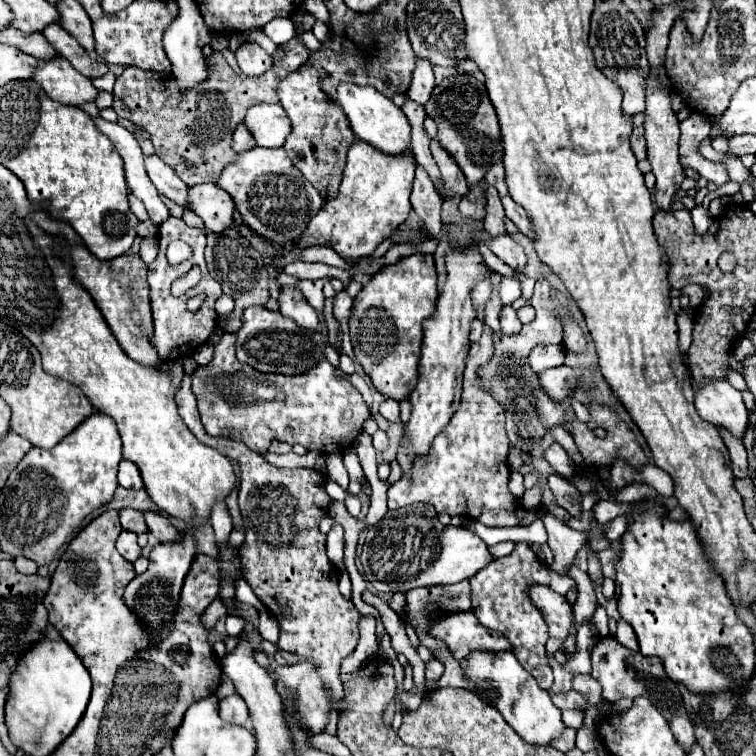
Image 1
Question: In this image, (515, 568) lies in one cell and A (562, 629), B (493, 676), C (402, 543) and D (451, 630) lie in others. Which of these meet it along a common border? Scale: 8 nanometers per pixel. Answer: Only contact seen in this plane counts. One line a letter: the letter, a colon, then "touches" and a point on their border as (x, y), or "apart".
A: touches (536, 606)
B: touches (527, 670)
C: touches (481, 568)
D: touches (493, 629)

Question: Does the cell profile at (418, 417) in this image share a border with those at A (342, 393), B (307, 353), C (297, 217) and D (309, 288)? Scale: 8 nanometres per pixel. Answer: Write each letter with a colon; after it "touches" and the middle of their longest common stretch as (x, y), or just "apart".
A: apart
B: apart
C: apart
D: apart

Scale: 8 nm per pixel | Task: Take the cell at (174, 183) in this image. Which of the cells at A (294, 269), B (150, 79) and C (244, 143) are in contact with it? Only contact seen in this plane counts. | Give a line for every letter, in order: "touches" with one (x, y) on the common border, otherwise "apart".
A: apart
B: touches (172, 168)
C: apart

